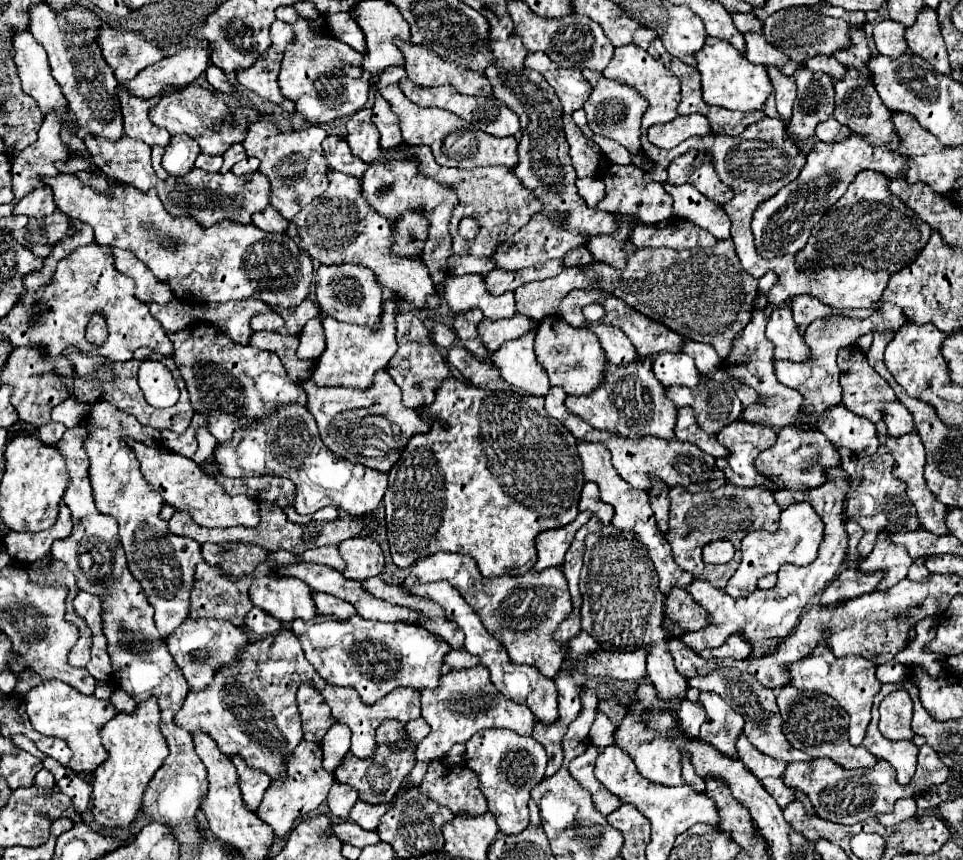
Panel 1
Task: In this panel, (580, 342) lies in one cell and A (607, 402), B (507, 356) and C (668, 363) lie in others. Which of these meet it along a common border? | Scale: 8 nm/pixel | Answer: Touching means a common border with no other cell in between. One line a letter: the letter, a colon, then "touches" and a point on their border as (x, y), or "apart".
A: touches (593, 389)
B: touches (536, 358)
C: apart

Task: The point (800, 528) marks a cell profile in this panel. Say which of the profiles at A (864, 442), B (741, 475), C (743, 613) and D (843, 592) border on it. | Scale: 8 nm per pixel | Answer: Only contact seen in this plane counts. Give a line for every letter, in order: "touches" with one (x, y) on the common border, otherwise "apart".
A: apart
B: apart
C: touches (821, 539)
D: apart

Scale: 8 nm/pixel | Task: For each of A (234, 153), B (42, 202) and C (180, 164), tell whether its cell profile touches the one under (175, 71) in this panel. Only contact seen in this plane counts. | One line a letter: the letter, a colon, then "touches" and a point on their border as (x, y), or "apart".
A: apart
B: apart
C: apart

